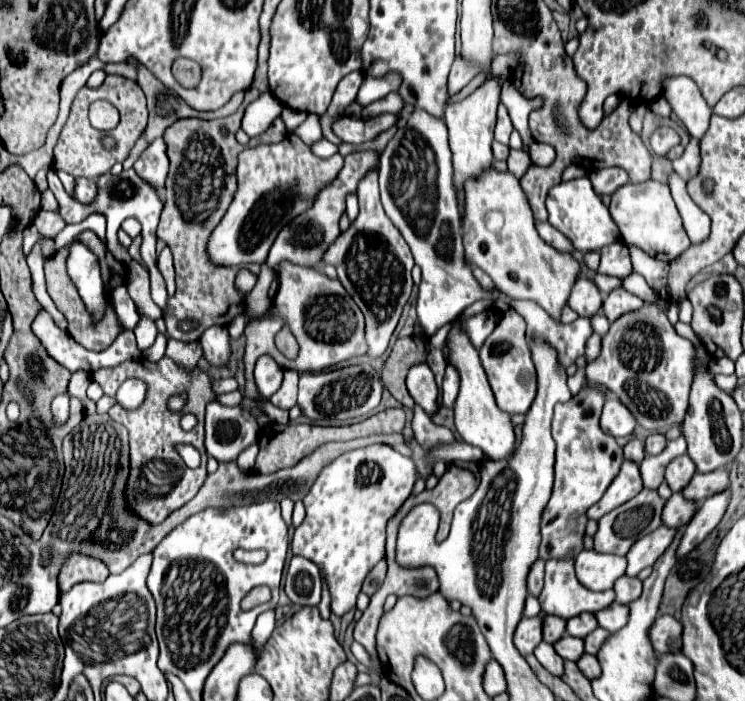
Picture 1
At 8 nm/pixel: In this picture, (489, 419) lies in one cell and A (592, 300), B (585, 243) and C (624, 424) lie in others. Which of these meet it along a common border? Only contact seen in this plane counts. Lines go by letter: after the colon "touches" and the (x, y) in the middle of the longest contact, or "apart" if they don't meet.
A: apart
B: apart
C: apart

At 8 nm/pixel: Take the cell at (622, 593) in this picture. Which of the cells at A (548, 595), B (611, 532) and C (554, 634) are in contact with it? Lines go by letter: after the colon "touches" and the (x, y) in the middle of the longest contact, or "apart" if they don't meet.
A: touches (615, 594)
B: apart
C: apart

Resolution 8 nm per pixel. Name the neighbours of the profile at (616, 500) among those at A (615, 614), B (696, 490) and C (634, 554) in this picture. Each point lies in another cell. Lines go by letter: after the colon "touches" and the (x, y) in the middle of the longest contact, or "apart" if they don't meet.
A: apart
B: apart
C: apart

